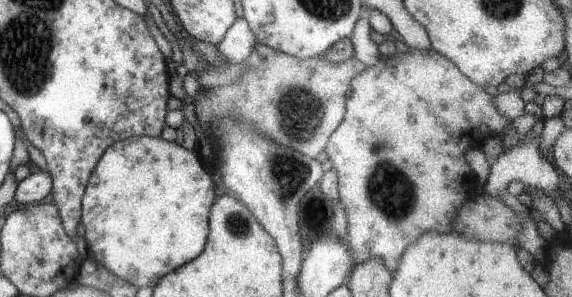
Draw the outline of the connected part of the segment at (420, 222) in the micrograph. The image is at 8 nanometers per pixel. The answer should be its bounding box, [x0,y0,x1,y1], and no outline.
[325,49,510,273]

